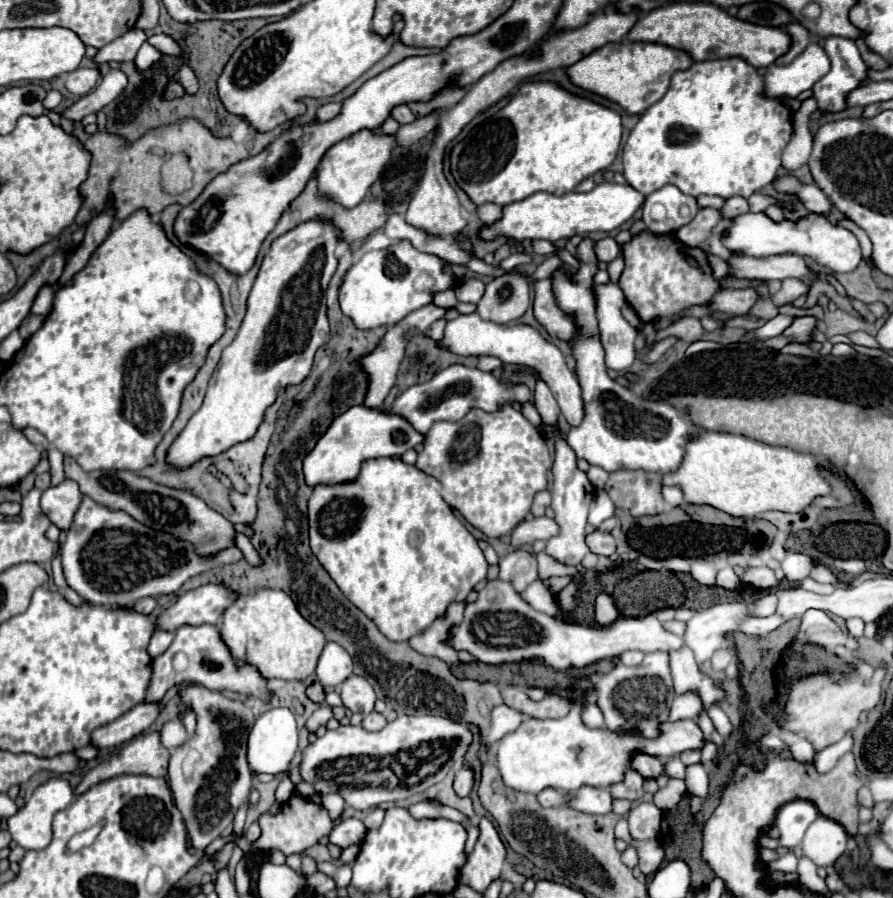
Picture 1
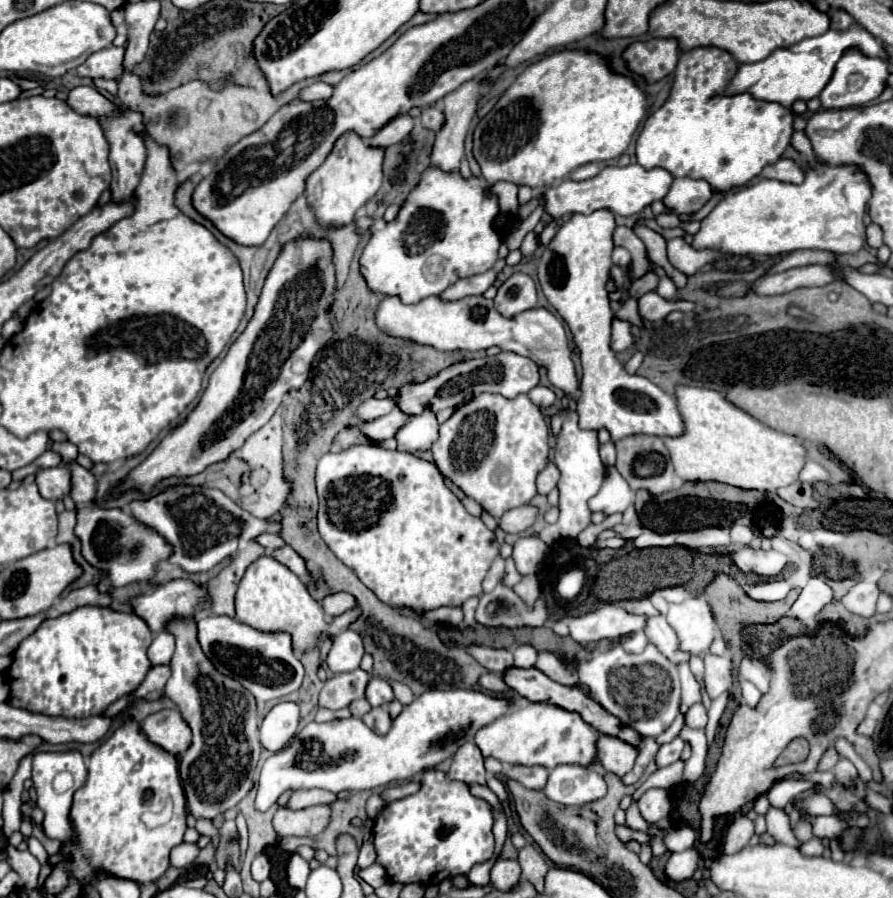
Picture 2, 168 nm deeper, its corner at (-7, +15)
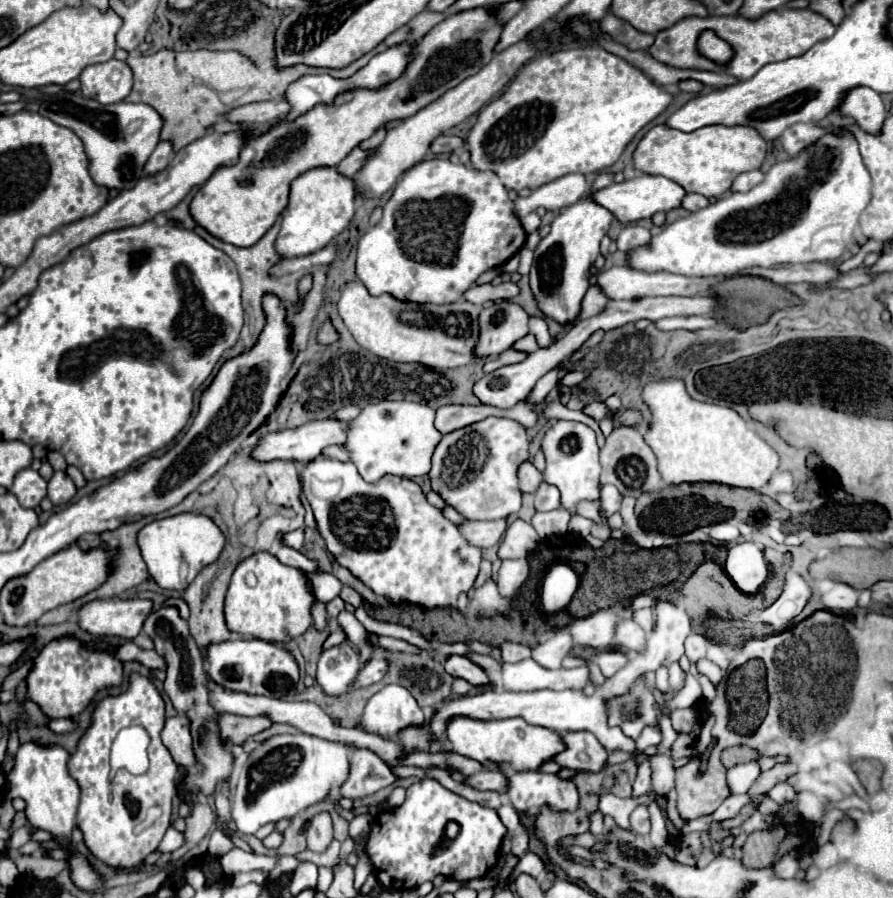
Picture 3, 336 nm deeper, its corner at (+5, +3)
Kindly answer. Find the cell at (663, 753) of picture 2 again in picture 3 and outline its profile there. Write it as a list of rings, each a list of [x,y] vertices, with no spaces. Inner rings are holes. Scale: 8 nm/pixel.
[[[644,761],[640,767],[638,767],[638,775],[636,775],[636,781],[634,781],[634,787],[632,787],[632,797],[640,797],[644,793],[650,791],[652,783],[650,783],[650,763]]]

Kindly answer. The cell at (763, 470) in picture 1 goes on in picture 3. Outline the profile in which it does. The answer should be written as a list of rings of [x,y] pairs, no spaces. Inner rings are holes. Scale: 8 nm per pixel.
[[[682,379],[644,385],[642,401],[652,415],[644,439],[658,459],[658,471],[666,485],[708,481],[760,489],[778,469],[778,453],[730,405],[718,407],[692,399]]]

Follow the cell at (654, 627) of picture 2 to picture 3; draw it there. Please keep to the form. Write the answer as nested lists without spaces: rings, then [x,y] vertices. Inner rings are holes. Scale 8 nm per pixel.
[[[620,619],[616,623],[614,643],[618,643],[620,647],[624,645],[630,651],[644,651],[644,647],[646,647],[646,633],[642,631],[642,627],[638,623]]]

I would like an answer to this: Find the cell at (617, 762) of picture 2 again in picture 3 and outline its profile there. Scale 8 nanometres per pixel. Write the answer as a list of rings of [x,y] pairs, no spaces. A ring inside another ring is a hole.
[[[572,731],[562,735],[564,749],[552,759],[560,767],[568,767],[574,771],[600,771],[606,765],[608,751],[600,745],[600,741],[588,731]]]

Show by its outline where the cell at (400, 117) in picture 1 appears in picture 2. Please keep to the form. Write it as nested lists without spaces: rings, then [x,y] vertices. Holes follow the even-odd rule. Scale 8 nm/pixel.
[[[434,105],[434,107],[424,107],[422,113],[420,113],[420,123],[422,127],[426,129],[434,129],[438,131],[444,123],[444,115],[442,115],[442,107],[440,105]]]

